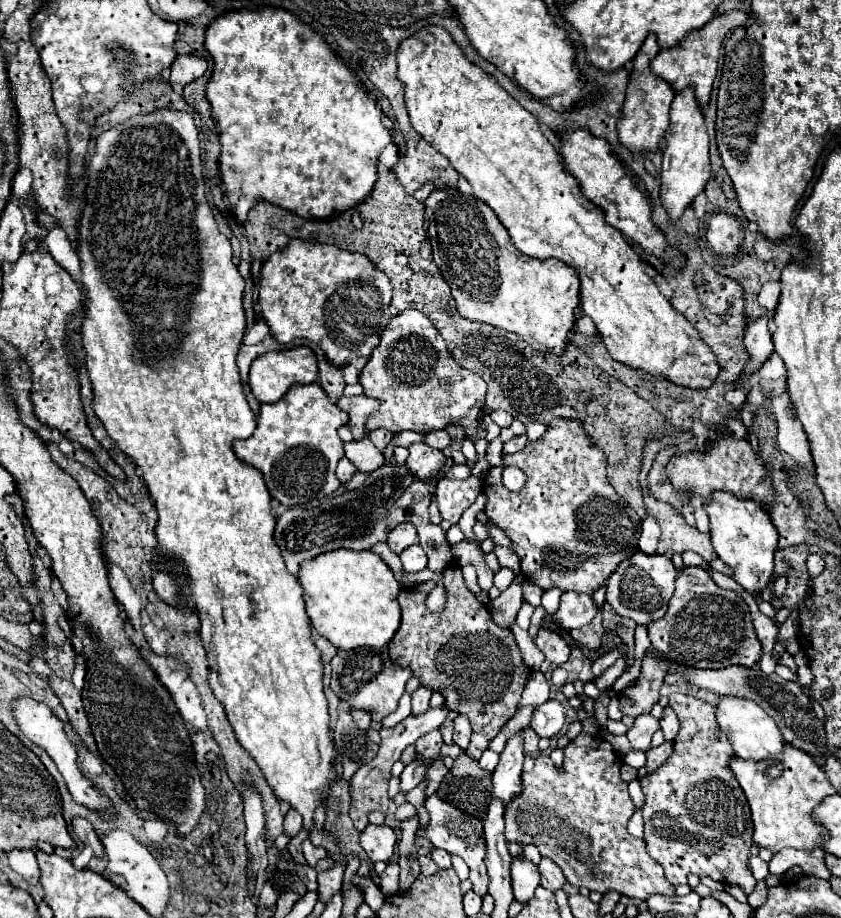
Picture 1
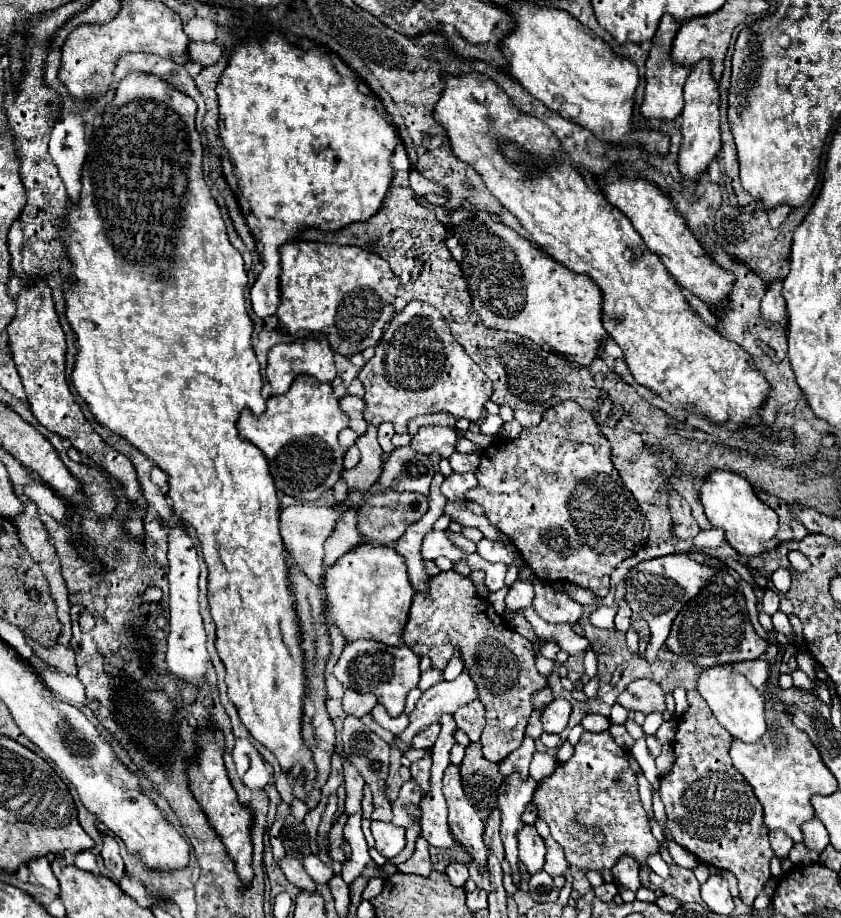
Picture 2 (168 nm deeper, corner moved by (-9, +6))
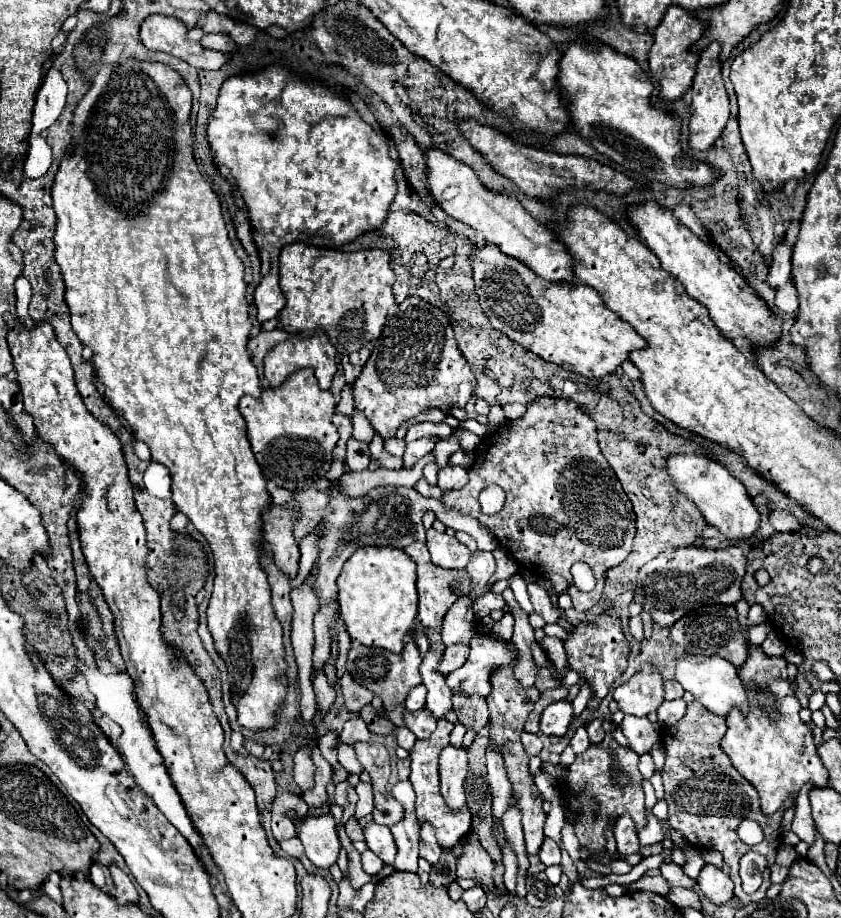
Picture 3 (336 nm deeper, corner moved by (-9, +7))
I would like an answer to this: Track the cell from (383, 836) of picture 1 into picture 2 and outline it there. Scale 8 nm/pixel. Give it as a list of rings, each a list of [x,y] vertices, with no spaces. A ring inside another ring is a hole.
[[[371,821],[371,833],[375,837],[375,849],[387,859],[397,857],[405,847],[405,829],[393,823]]]

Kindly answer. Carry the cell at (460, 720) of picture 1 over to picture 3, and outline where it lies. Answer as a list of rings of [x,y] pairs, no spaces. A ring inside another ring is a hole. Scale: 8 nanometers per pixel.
[[[455,692],[453,710],[457,712],[459,722],[463,722],[467,728],[473,728],[477,732],[485,728],[489,722],[485,696],[461,696],[461,692]]]

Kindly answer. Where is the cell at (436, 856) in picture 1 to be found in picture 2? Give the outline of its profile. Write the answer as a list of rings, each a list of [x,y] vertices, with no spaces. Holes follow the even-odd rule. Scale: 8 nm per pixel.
[[[449,863],[445,873],[447,873],[447,877],[451,879],[453,885],[465,885],[465,881],[469,879],[467,865],[463,865],[463,863]]]

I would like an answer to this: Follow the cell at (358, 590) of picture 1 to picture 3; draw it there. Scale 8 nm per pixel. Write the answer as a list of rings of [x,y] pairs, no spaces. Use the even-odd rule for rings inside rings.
[[[393,546],[357,548],[357,552],[345,562],[341,576],[337,578],[337,586],[341,618],[347,624],[351,640],[399,654],[405,646],[405,636],[415,626],[417,616],[413,560]]]

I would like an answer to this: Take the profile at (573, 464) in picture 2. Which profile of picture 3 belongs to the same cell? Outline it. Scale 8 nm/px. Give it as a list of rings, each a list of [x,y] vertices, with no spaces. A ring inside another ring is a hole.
[[[539,396],[537,400],[533,400],[533,404],[527,406],[521,418],[507,420],[503,426],[499,426],[489,436],[485,436],[481,444],[475,448],[475,464],[469,468],[469,482],[461,490],[445,492],[441,502],[447,508],[457,510],[461,514],[469,514],[477,518],[483,526],[487,526],[497,538],[499,546],[509,548],[511,556],[533,576],[555,572],[567,578],[571,584],[569,596],[577,612],[585,612],[599,602],[605,586],[605,572],[621,564],[629,556],[633,546],[633,532],[635,532],[633,506],[627,494],[623,492],[609,462],[603,458],[599,450],[595,422],[569,398]],[[491,484],[497,484],[505,490],[507,502],[501,512],[493,516],[485,516],[481,512],[477,498],[479,492]],[[575,562],[589,564],[597,578],[597,586],[587,594],[579,592],[573,586],[573,578],[569,570]]]

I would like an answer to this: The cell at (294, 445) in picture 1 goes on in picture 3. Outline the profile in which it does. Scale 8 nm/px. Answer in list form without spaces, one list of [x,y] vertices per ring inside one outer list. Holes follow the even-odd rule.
[[[311,368],[293,372],[285,384],[265,388],[261,398],[243,396],[239,412],[247,422],[247,438],[257,464],[267,480],[291,492],[307,490],[331,466],[331,452],[339,440],[331,418],[335,414],[335,398],[329,390],[321,390]]]

